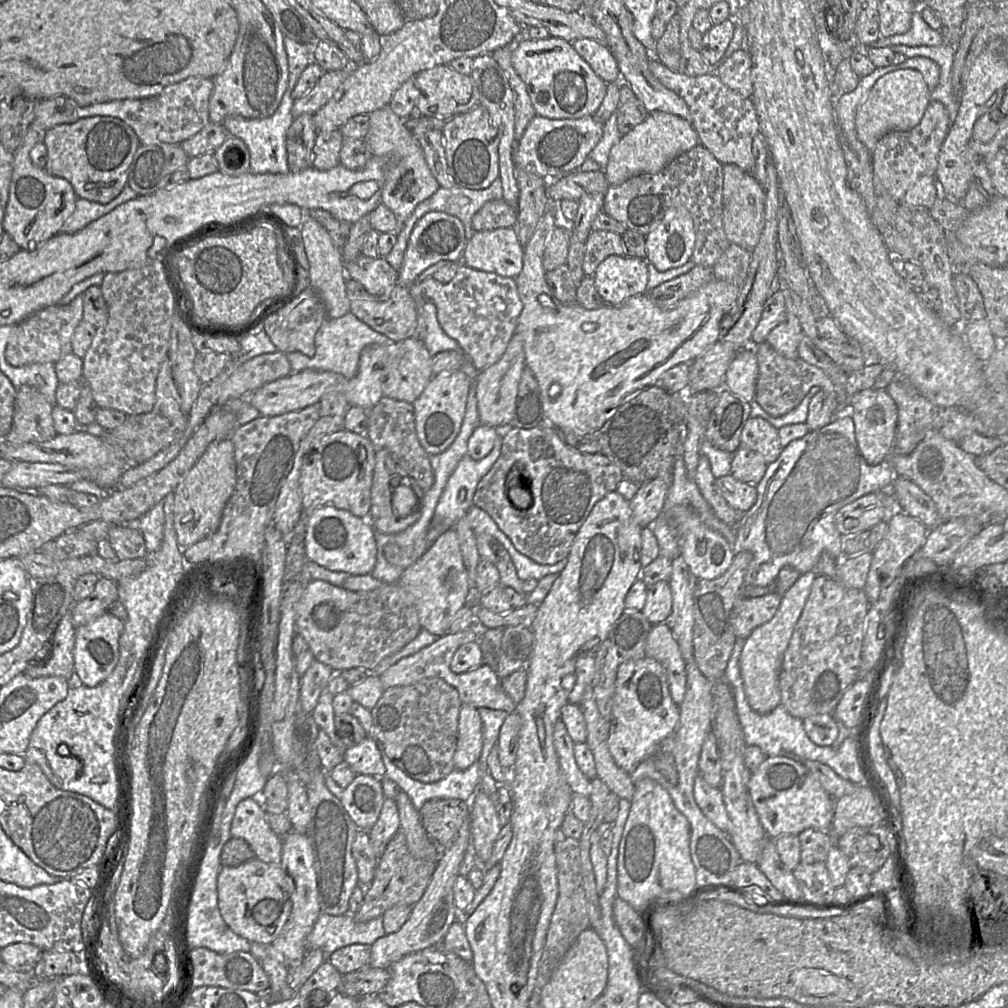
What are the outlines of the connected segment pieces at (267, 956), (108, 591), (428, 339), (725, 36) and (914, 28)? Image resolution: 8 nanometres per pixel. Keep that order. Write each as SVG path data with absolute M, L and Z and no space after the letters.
M251 942L250 953L260 963L269 978L270 1001L286 989L289 982L289 970L281 956L270 944Z
M100 577L94 590L83 600L76 601L71 608L75 627L90 623L103 613L108 606L118 599L118 583L110 578Z
M426 301L418 307L425 312L426 335L423 342L432 357L442 351L462 350L459 343L442 329L437 319L437 308L433 302Z
M730 17L703 34L699 52L708 65L718 65L734 36L735 28L736 23Z
M920 8L914 10L911 18L911 27L904 34L890 37L879 37L870 47L905 46L938 46L944 41L940 31L932 29L921 17Z

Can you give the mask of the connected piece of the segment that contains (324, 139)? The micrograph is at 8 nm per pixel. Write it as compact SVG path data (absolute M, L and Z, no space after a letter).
M340 129L318 132L313 148L313 167L326 171L340 164L340 151L345 142Z

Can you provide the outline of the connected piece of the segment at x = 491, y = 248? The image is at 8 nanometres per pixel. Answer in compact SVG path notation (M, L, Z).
M511 228L477 231L467 241L462 255L466 266L507 278L516 278L523 268L524 247Z

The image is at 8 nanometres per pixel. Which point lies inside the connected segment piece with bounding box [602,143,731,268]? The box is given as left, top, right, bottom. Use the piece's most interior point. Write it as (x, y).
(694, 180)

